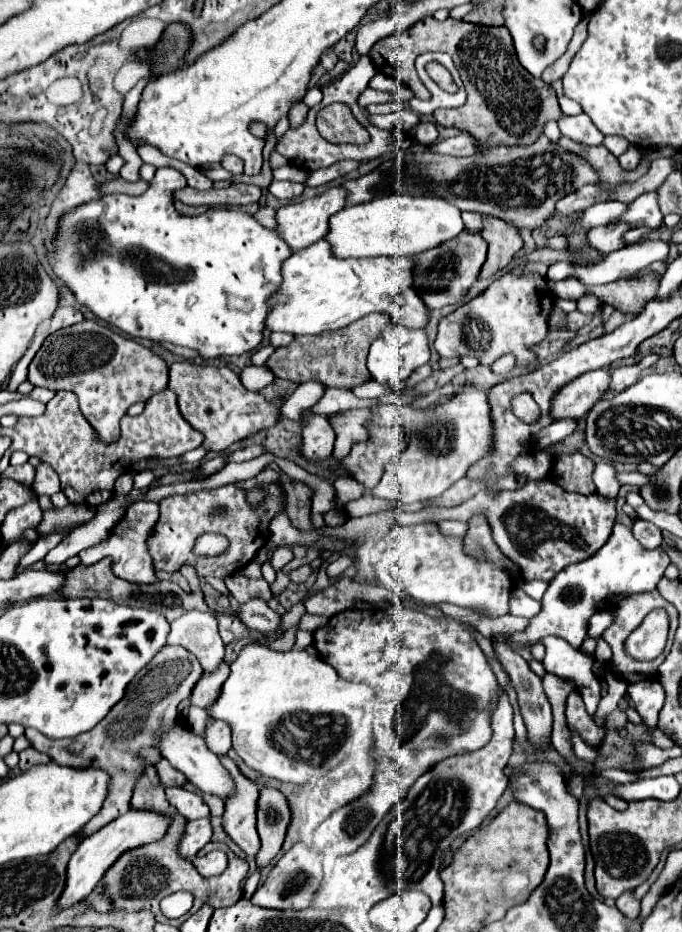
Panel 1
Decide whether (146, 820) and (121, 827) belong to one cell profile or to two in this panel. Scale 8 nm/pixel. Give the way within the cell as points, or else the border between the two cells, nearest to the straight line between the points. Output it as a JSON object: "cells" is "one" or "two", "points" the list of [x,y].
{"cells":"one","points":[[133,823]]}

